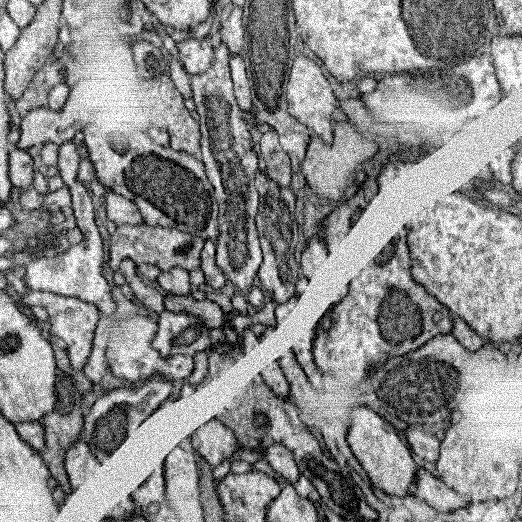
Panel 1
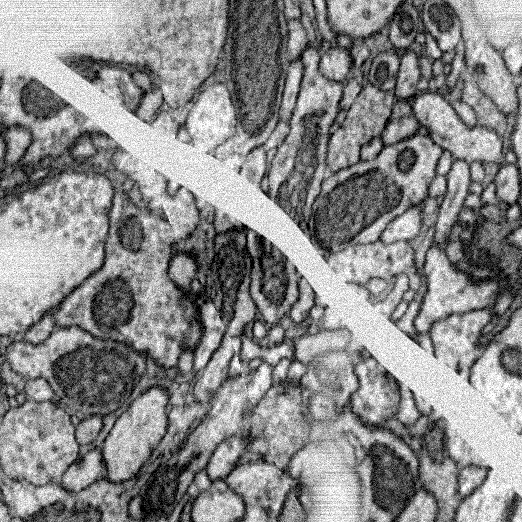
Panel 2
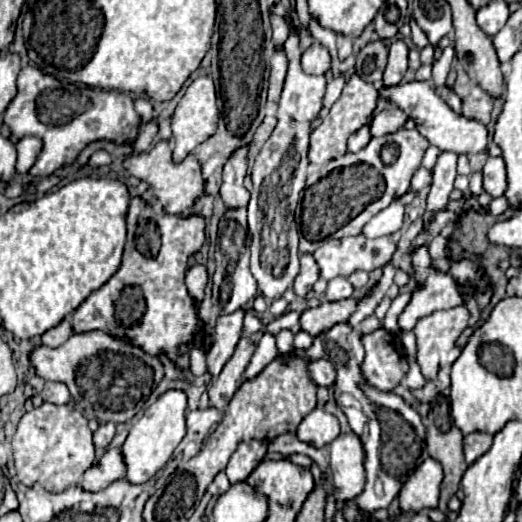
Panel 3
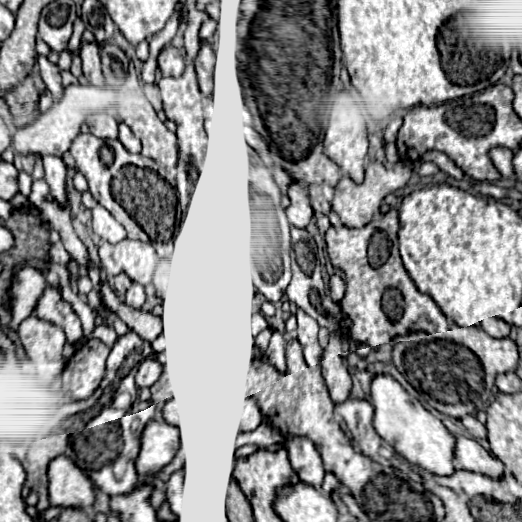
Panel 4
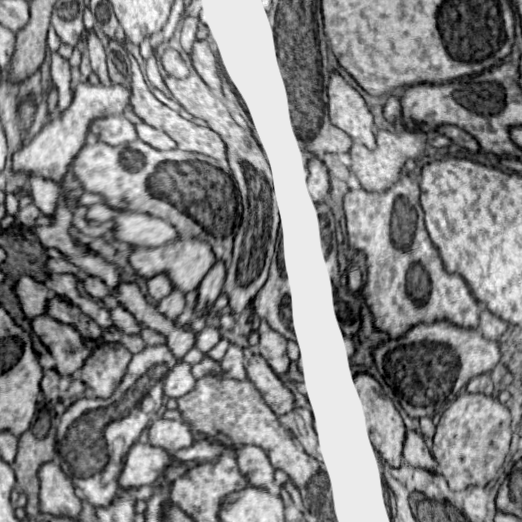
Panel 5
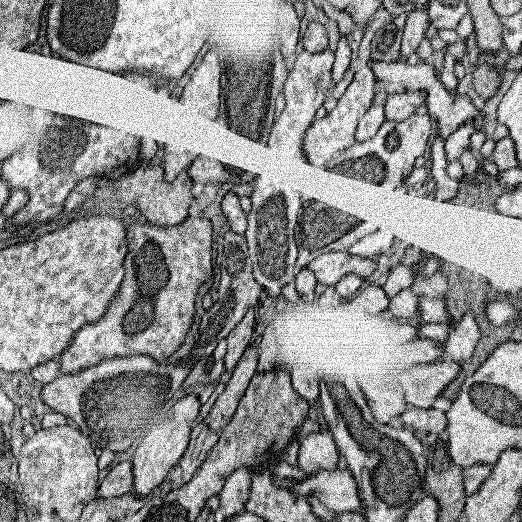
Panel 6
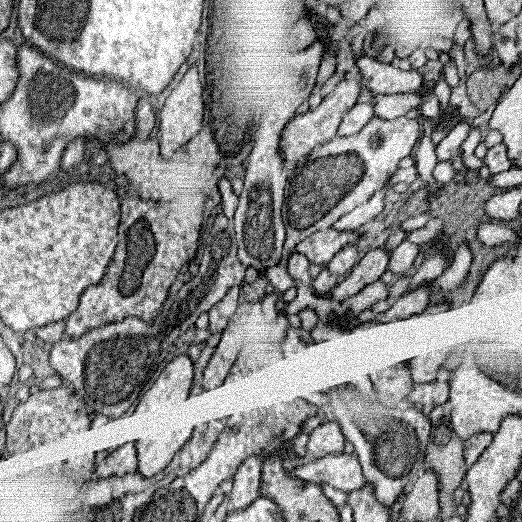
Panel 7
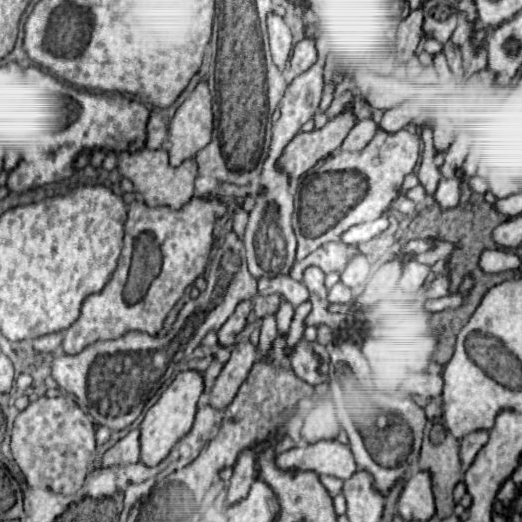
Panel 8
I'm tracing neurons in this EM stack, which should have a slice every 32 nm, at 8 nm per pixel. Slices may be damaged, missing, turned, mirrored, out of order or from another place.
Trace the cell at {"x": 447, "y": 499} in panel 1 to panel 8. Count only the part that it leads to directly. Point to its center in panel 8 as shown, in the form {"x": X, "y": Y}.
{"x": 125, "y": 451}

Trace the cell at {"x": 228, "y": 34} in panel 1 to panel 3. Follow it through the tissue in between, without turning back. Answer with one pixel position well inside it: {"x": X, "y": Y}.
{"x": 279, "y": 29}

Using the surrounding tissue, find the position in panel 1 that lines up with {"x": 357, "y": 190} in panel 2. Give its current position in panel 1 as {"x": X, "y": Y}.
{"x": 170, "y": 173}

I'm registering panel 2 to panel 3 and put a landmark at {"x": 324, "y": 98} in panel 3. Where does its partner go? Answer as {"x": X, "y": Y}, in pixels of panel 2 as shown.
{"x": 340, "y": 103}

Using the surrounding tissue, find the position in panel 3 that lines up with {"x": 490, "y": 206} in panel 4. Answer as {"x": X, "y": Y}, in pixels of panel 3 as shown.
{"x": 32, "y": 206}

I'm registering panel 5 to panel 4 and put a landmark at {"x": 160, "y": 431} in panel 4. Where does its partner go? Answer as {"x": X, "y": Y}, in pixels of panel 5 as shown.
{"x": 143, "y": 452}

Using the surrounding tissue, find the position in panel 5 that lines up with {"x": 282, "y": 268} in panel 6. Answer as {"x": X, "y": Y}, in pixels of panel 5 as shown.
{"x": 241, "y": 267}

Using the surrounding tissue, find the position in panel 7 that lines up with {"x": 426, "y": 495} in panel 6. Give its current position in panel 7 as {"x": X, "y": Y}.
{"x": 429, "y": 467}

